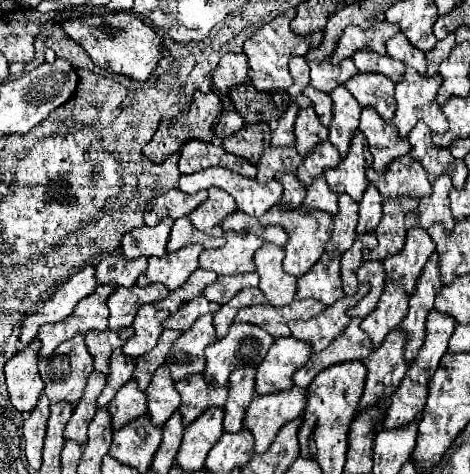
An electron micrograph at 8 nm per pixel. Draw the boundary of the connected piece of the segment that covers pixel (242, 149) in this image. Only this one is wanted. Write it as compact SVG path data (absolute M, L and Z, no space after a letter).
M263 118L263 122L259 124L245 124L239 132L235 132L235 136L227 136L227 140L223 140L223 148L231 154L249 160L251 164L257 164L263 148L267 148L269 142L271 126L267 118Z

